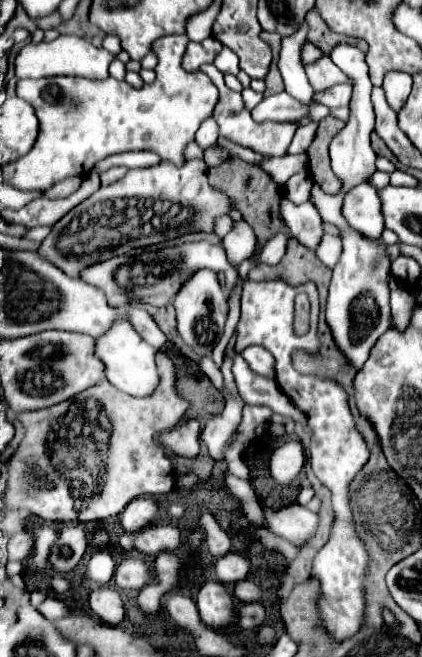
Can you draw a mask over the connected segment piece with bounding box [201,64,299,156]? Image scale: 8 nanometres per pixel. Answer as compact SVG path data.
M205 64L201 68L211 80L213 84L219 88L219 102L215 106L215 114L213 118L217 120L219 124L219 136L225 136L227 140L231 142L237 142L241 146L247 146L247 148L253 148L255 152L261 152L261 154L271 154L271 156L285 156L285 150L289 148L293 136L295 136L295 130L299 128L297 122L255 122L251 118L251 114L247 112L247 108L243 108L243 100L241 100L241 94L239 92L233 92L225 86L223 82L223 74L217 70L215 64Z

